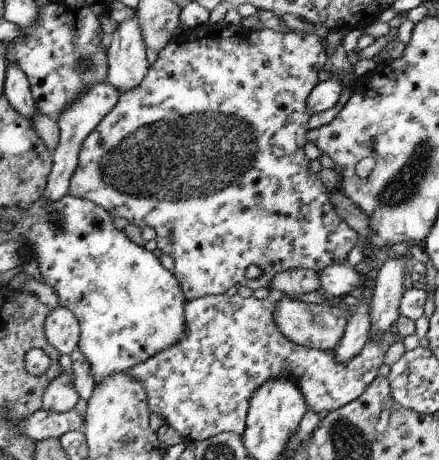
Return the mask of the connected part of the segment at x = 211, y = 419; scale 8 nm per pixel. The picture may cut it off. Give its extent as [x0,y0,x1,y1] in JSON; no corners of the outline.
[128,289,392,443]

